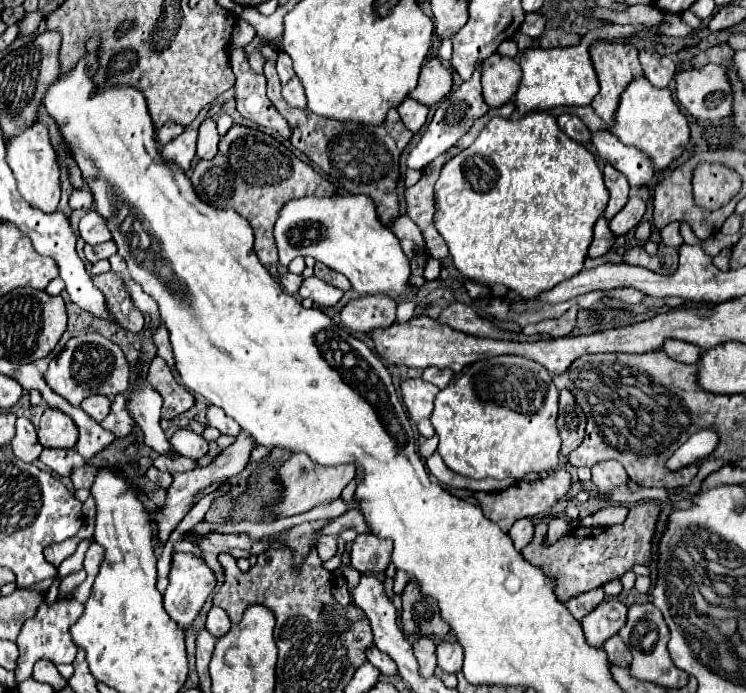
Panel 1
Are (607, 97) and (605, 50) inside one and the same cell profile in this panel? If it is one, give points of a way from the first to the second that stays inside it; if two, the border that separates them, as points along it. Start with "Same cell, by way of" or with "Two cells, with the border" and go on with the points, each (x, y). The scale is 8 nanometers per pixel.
Same cell, by way of (611, 94), (611, 86)

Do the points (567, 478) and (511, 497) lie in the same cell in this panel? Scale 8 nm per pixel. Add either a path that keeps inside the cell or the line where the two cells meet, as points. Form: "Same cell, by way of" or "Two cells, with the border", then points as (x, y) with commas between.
Same cell, by way of (521, 493)

